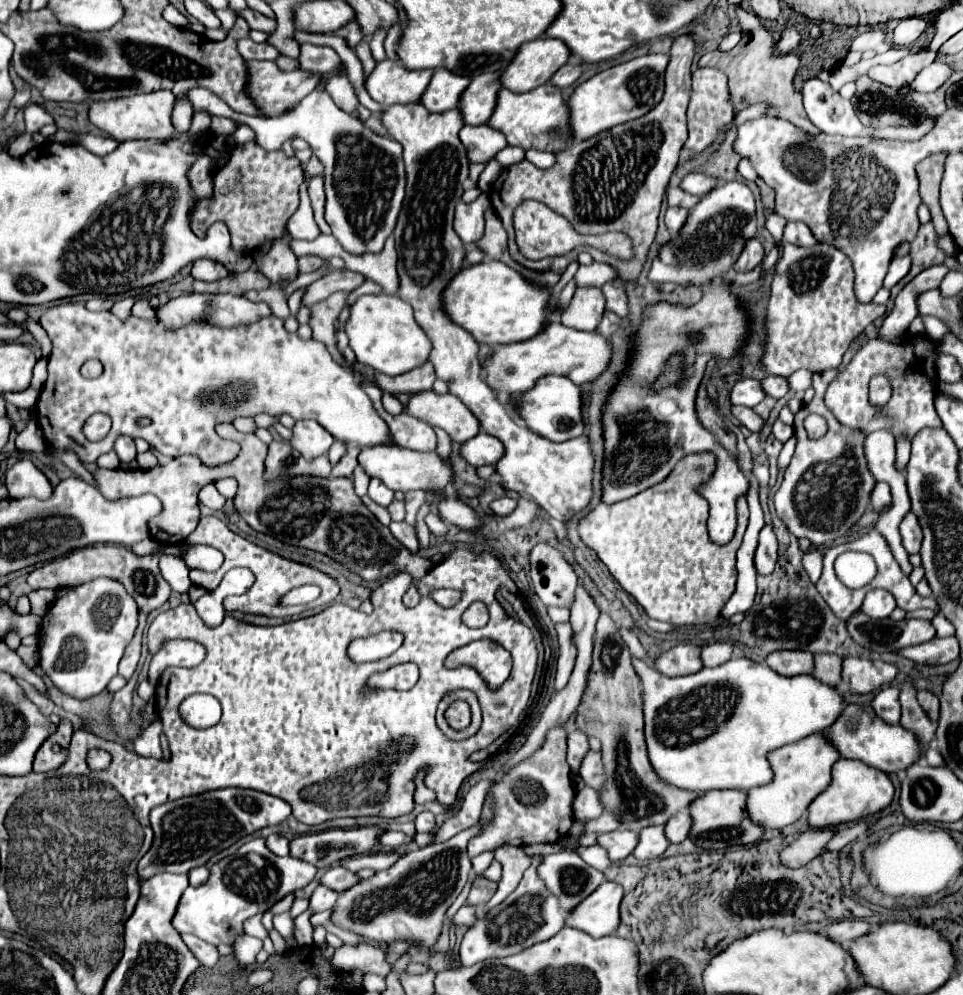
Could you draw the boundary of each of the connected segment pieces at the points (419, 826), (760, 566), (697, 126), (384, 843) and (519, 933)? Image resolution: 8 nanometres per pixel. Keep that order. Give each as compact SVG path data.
M423 812L415 820L417 833L430 833L434 831L435 816L431 812Z
M767 524L759 534L759 546L755 550L755 570L759 574L771 574L775 568L775 560L777 560L777 538L771 524Z
M697 68L693 72L693 88L691 88L691 102L687 110L687 126L689 138L685 148L701 152L705 150L719 134L719 130L733 120L733 106L729 104L727 92L727 76L715 68Z
M387 831L379 839L379 847L385 849L397 849L401 845L408 844L414 840L413 837L407 836L401 832Z
M539 856L533 858L535 866L529 866L523 874L523 880L515 888L509 898L505 898L499 906L491 908L481 920L477 920L465 934L461 942L461 962L463 966L473 966L487 958L513 956L537 942L549 940L565 926L565 914L561 912L557 898L545 888L543 880L537 876Z

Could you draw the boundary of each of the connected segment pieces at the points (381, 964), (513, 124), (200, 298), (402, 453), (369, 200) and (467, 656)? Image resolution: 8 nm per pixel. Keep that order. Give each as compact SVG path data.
M361 942L355 946L343 944L341 948L335 950L331 962L333 962L333 966L337 966L343 972L357 968L361 972L373 972L383 978L391 970L391 966L385 962L385 952L379 946L371 946L367 942Z
M543 84L531 92L515 94L503 88L499 92L497 108L487 122L489 126L501 130L511 146L521 146L523 150L543 150L543 152L563 152L573 142L573 130L569 130L569 106L561 94L561 88L553 84Z
M183 294L179 298L169 300L167 304L160 306L156 311L156 316L170 330L185 327L191 318L199 318L199 314L203 314L203 318L207 316L209 322L217 324L217 326L237 326L237 324L247 324L247 322L255 322L263 316L271 316L271 308L265 302L251 302L247 298L239 298L233 294Z
M379 444L373 448L363 448L363 452L359 454L359 464L365 468L365 472L371 478L379 478L387 488L391 490L401 490L401 492L409 492L409 490L443 490L447 484L451 484L455 480L455 468L451 462L445 462L439 454L429 452L413 452L407 448L401 448L397 444Z
M203 88L191 90L189 96L195 110L207 110L213 116L225 116L251 126L257 134L259 146L265 150L277 150L293 136L305 138L311 144L313 154L325 164L325 220L331 226L333 236L351 254L381 252L387 236L395 230L397 214L405 196L405 168L401 146L395 140L377 136L363 126L361 120L339 110L331 96L321 88L305 96L293 112L271 118L237 114Z
M477 640L461 646L445 660L447 668L459 668L463 664L473 666L491 690L501 688L511 674L511 654L491 640Z

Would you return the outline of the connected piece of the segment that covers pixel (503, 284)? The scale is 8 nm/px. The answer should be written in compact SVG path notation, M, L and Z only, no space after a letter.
M497 260L465 266L445 288L443 302L449 318L463 326L479 344L487 346L529 340L557 314L557 308L551 306L551 290L547 286L525 280L519 272Z

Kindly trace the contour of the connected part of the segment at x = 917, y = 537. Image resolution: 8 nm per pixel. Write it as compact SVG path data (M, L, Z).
M909 512L901 522L901 538L903 538L903 548L907 550L907 554L919 554L923 532L913 512Z

